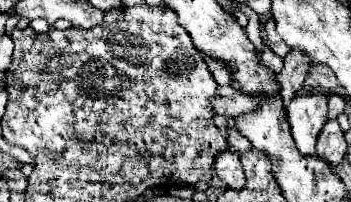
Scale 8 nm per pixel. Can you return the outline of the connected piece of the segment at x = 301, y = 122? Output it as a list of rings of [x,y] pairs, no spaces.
[[[322,92],[296,94],[288,104],[288,122],[298,150],[306,156],[316,156],[316,138],[326,124],[328,96]]]

